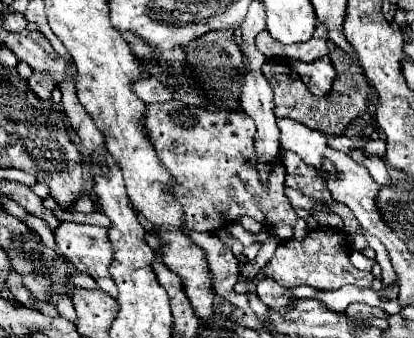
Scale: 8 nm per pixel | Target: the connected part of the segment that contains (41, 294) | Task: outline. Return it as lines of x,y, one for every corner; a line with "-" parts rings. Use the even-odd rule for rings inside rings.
32,273
32,275
24,275
22,283
30,291
30,297
34,301
38,301
38,303
48,303
50,301
50,297
52,297
50,295
50,289
52,289
52,281
50,279

